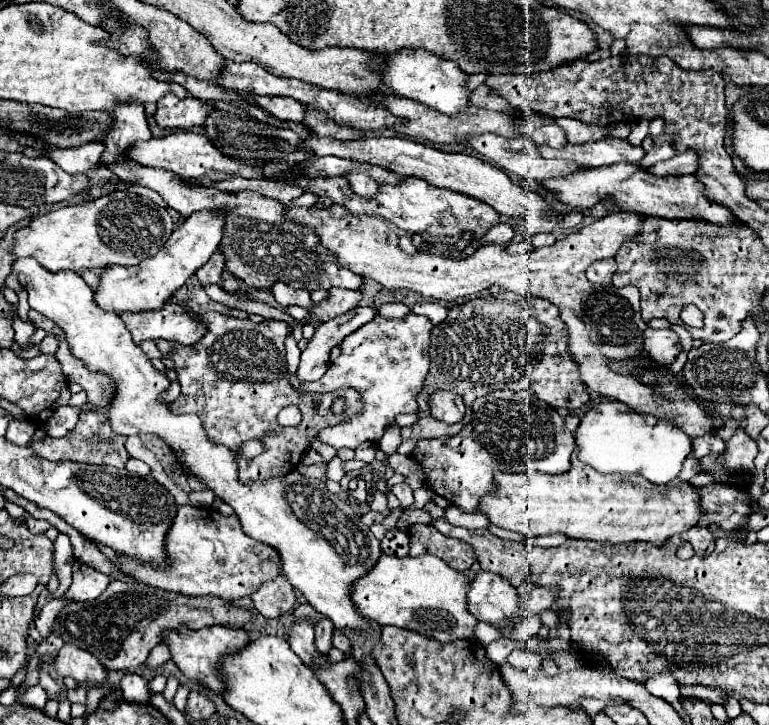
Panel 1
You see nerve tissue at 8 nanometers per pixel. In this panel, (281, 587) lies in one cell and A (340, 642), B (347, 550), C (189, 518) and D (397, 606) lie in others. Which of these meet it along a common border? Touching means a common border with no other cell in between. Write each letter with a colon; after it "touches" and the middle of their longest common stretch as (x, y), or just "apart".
A: apart
B: touches (288, 580)
C: touches (263, 583)
D: apart

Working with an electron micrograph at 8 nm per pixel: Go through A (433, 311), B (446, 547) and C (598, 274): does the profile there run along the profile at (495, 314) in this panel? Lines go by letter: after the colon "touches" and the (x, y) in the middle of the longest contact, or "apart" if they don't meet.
A: touches (444, 318)
B: apart
C: apart

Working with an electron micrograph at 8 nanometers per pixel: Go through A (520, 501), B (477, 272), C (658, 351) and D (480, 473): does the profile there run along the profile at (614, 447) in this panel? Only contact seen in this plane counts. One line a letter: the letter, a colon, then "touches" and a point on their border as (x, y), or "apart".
A: touches (621, 474)
B: touches (653, 416)
C: apart
D: touches (574, 443)

